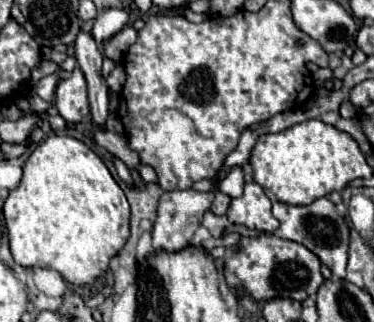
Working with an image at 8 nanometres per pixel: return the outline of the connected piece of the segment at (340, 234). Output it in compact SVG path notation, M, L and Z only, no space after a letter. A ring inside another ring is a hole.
M319 198L307 206L291 206L283 202L273 204L273 216L281 222L279 230L275 232L279 238L293 240L305 248L309 248L321 264L325 264L337 278L345 278L347 266L347 250L349 250L349 224L343 216L337 214L335 204L329 198Z

